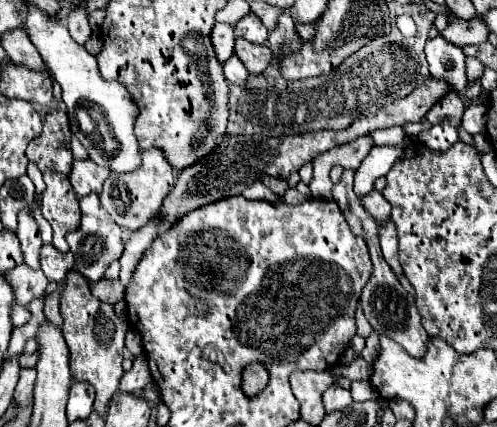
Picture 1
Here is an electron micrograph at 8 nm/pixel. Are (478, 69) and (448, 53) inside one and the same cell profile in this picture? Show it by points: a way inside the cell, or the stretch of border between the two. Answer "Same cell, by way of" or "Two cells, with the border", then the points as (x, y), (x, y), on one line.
Two cells, with the border (467, 57), (465, 59), (465, 67), (467, 81), (469, 85)

